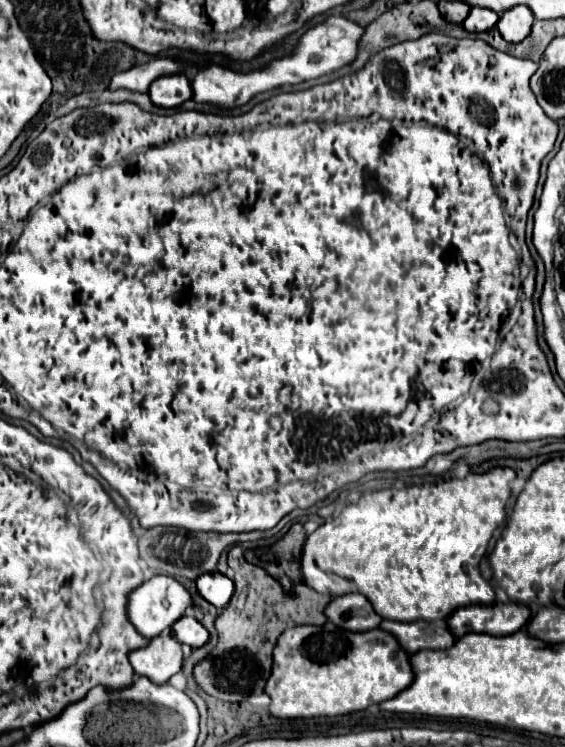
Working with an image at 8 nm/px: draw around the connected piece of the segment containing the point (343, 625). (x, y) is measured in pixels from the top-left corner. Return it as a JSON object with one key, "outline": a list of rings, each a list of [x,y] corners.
{"outline":[[[345,594],[333,598],[325,606],[325,616],[327,622],[349,632],[373,630],[383,620],[379,614],[375,614],[373,606],[363,594]]]}

